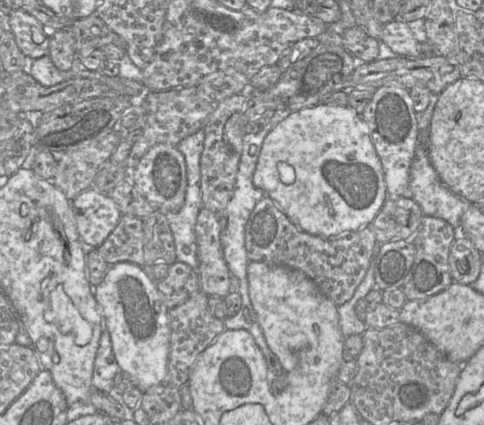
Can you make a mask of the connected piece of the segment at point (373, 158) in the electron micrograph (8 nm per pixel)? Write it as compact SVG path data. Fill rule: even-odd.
M317 104L292 112L287 118L281 121L268 133L263 141L253 174L253 184L255 187L263 190L265 195L269 196L301 231L322 238L346 236L349 233L353 233L360 228L370 225L383 207L387 198L383 167L369 135L368 126L361 118L361 115L357 114L355 110L348 106Z

